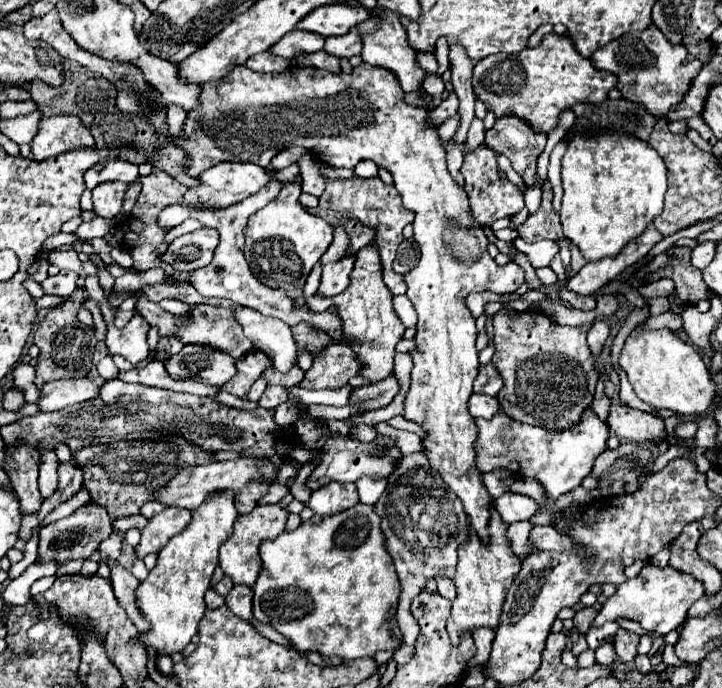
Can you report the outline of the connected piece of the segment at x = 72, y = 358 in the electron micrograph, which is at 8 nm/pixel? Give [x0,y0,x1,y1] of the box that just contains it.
[34,300,96,388]

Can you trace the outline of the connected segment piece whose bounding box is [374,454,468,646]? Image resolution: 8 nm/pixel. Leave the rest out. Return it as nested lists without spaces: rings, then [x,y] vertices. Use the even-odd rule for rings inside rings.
[[[424,454],[404,456],[394,474],[406,474],[396,480],[390,476],[390,484],[374,504],[380,516],[380,528],[386,540],[386,550],[394,560],[398,578],[400,578],[400,604],[398,604],[398,626],[404,636],[404,644],[414,644],[418,636],[418,622],[408,614],[410,600],[424,590],[428,578],[438,574],[454,578],[456,570],[456,548],[468,540],[468,518],[464,514],[462,502],[444,480],[430,468]]]

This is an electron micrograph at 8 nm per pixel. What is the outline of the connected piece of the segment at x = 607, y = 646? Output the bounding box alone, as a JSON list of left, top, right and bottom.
[596,642,616,672]

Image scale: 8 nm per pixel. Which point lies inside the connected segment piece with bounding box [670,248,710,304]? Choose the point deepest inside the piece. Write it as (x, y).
(689, 284)

